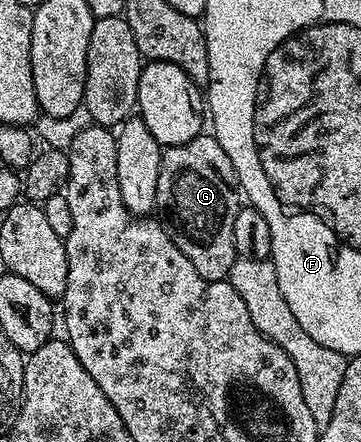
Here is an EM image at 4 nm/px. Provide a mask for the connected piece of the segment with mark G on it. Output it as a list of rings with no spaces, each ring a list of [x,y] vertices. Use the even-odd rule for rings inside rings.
[[[212,135],[168,146],[161,154],[156,212],[175,247],[191,259],[191,267],[208,281],[226,280],[238,259],[235,251],[235,215],[239,208],[236,185],[235,167],[231,167],[227,151],[219,147]]]

